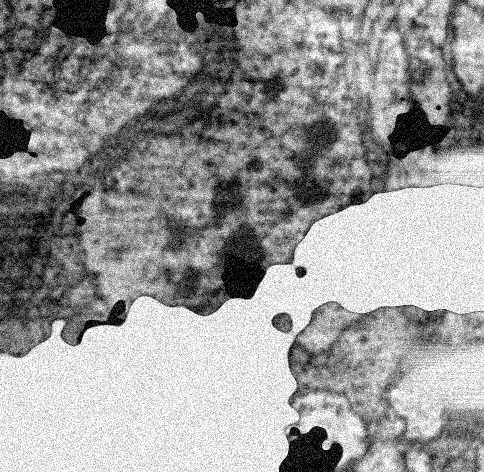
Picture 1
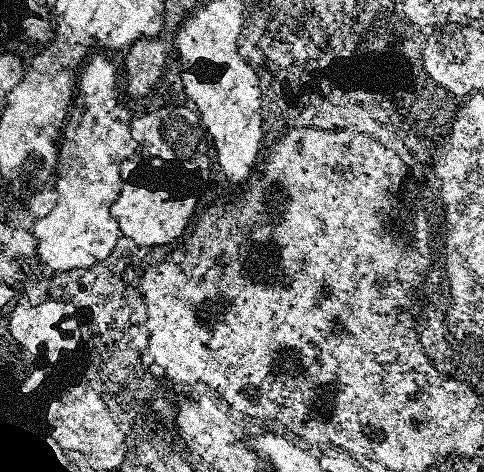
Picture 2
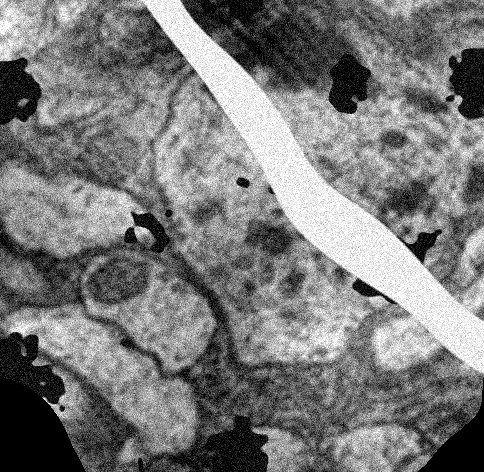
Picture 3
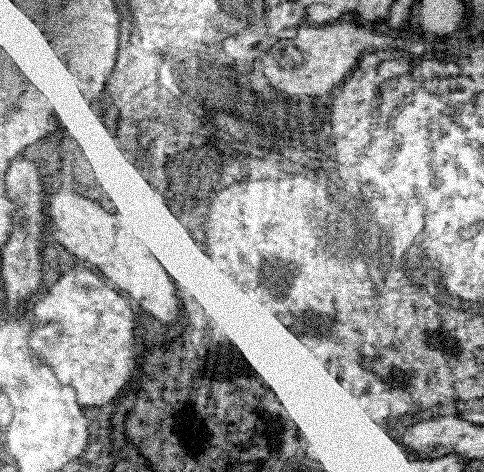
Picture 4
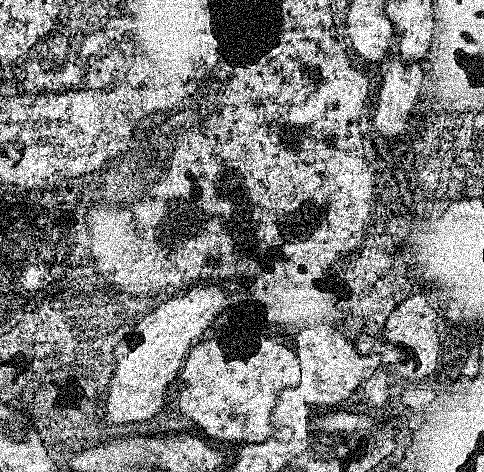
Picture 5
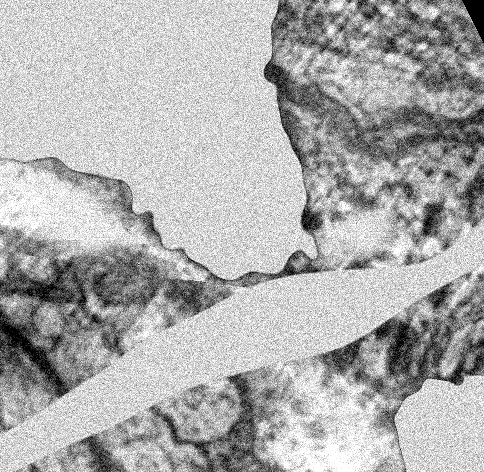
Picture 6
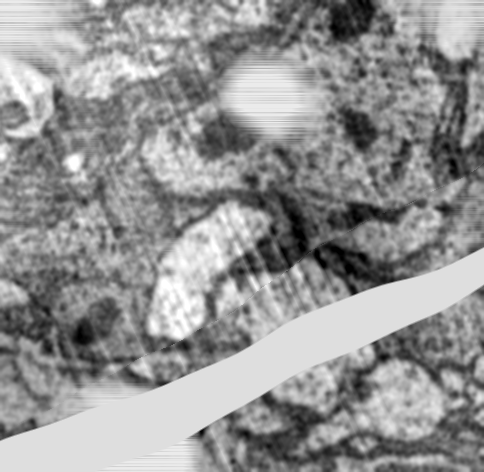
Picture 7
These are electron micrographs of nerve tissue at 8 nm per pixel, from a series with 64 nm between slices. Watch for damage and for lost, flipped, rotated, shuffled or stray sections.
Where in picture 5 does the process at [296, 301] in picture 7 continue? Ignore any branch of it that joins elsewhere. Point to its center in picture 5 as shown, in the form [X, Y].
[230, 384]

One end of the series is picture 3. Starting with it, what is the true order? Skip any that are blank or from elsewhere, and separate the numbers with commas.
3, 6, 2, 1, 4, 5, 7

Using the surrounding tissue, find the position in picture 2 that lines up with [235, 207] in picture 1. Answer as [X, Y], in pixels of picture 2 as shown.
[310, 289]

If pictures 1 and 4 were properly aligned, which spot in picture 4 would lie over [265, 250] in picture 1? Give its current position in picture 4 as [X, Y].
[226, 387]

